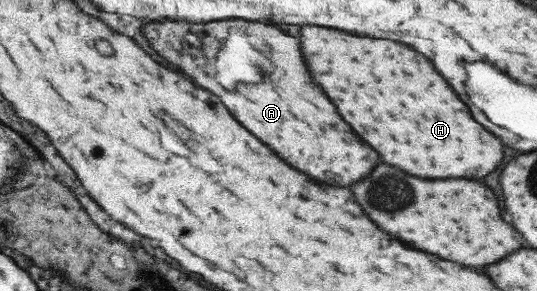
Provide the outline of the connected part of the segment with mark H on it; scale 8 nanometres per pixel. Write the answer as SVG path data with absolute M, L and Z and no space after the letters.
M309 25L301 29L301 47L313 81L327 93L337 109L341 109L345 121L349 121L349 125L353 125L353 129L381 153L385 163L429 179L465 177L465 173L467 179L479 179L501 165L503 143L473 119L469 107L459 99L435 65L409 45L387 39L353 37L345 31Z

